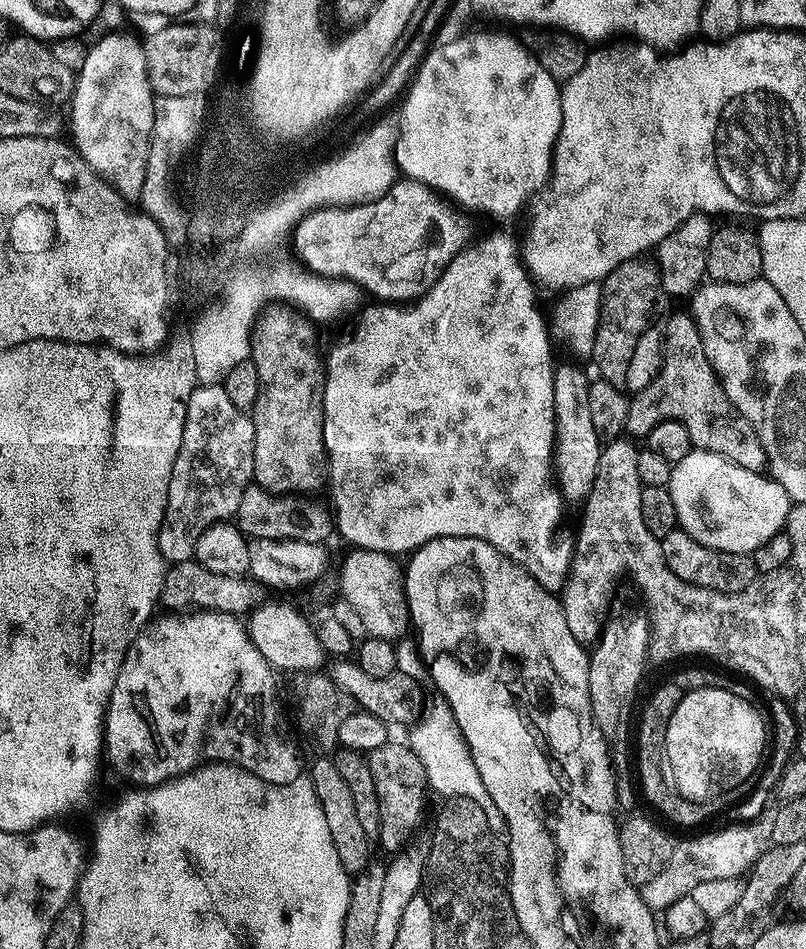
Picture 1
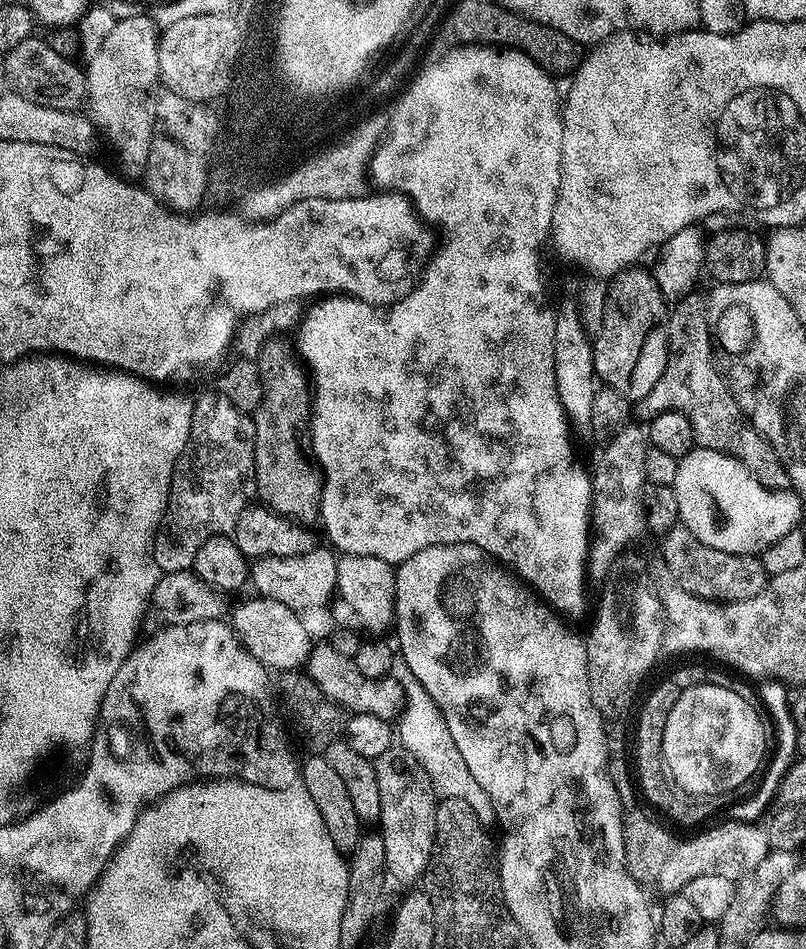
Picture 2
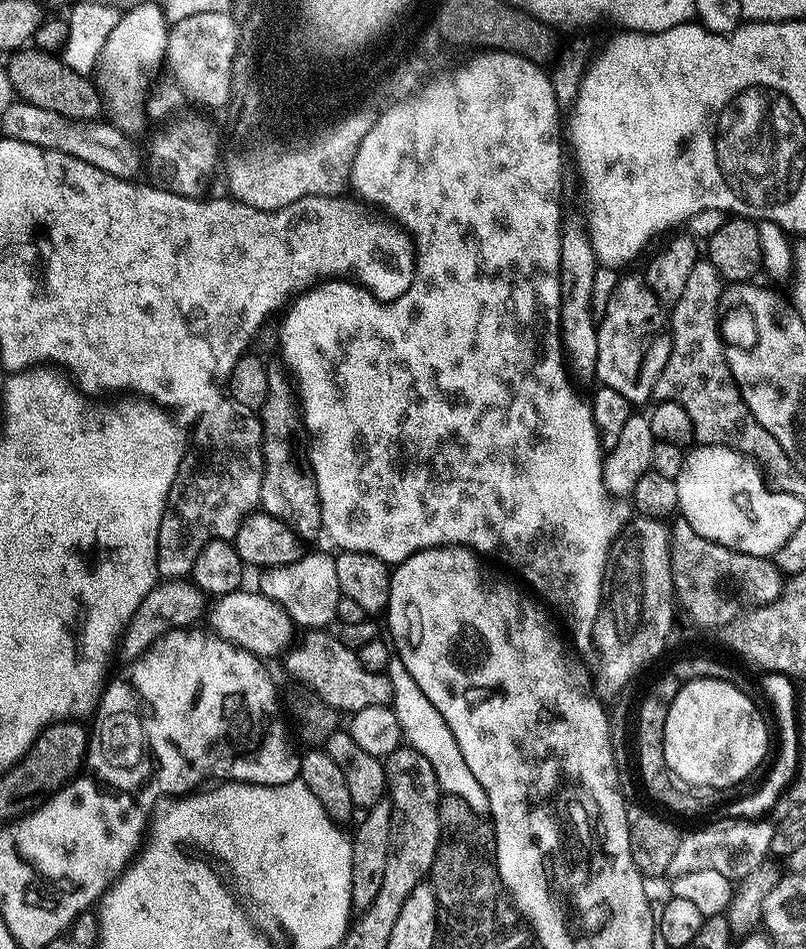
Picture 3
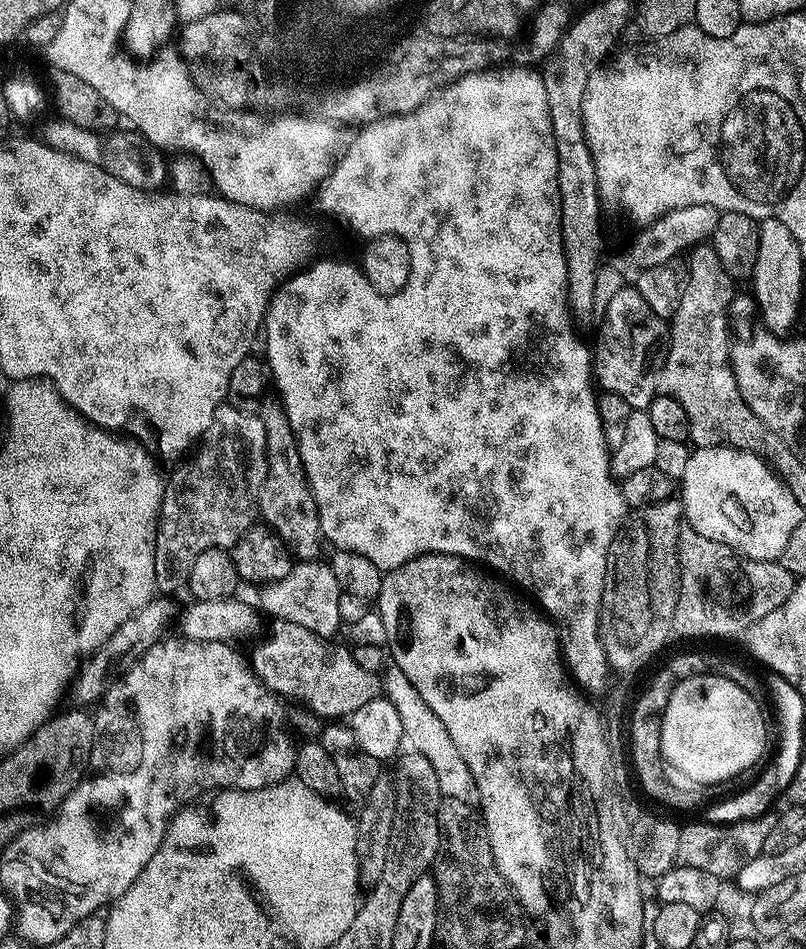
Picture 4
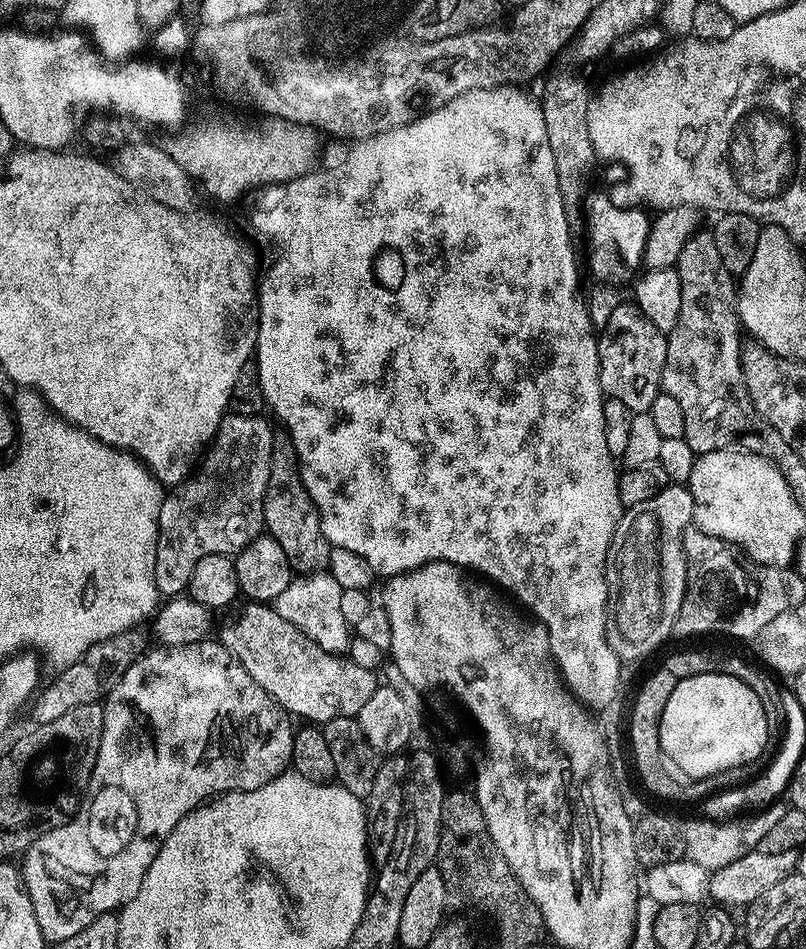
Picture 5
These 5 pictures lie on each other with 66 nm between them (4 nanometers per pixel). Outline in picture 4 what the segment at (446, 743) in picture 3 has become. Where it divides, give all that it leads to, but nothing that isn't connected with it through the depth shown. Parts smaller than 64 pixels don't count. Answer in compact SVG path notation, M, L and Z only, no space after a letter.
M389 663L383 669L382 692L388 700L394 702L394 708L398 710L399 717L402 718L402 730L407 747L411 751L422 754L424 758L429 759L430 766L434 766L441 797L458 798L467 804L475 805L478 800L476 783L470 774L470 766L466 766L466 758L462 758L462 754L458 754L458 746L454 742L454 738L450 738L450 730L446 730L442 718L438 718L438 714L434 714L434 710L430 710L430 706L426 706L422 694L418 694L418 690L410 682L410 678L406 678L406 674L402 674L402 670L396 663Z

